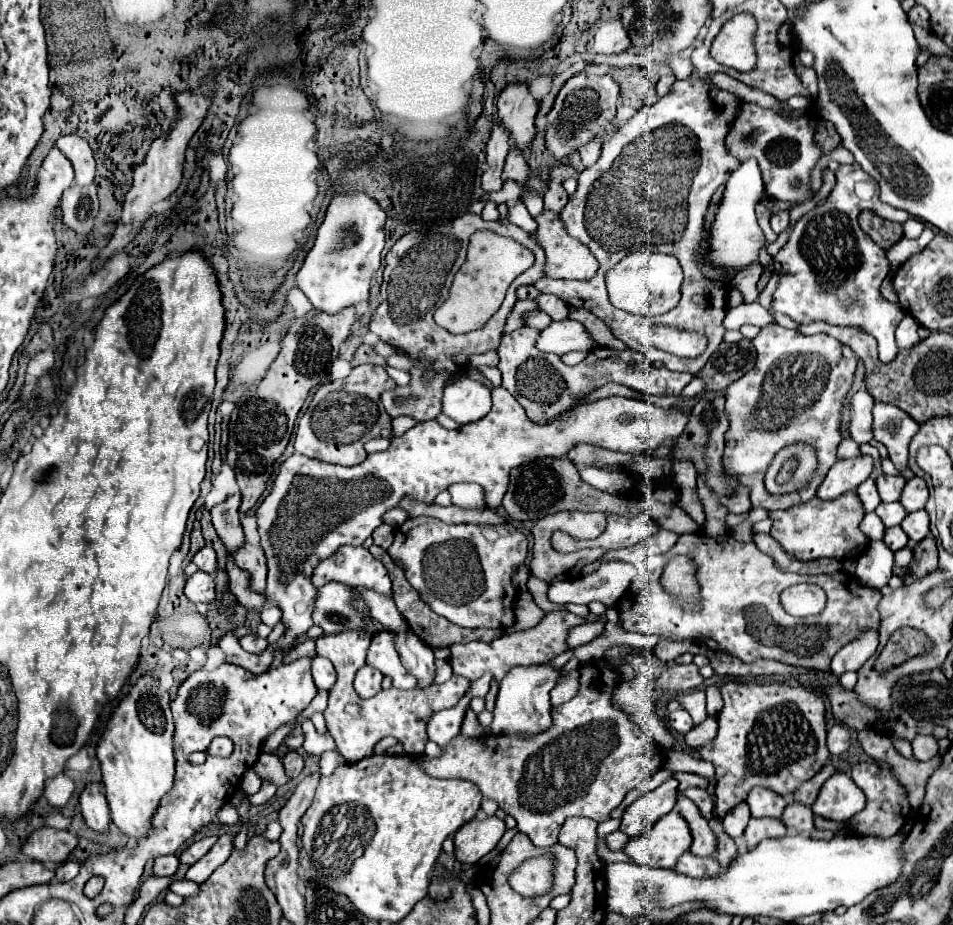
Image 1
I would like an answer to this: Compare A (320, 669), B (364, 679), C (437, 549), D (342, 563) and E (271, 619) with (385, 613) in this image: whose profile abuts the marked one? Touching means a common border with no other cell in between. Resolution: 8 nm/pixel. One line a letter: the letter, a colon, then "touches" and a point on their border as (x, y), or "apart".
A: apart
B: apart
C: apart
D: touches (372, 589)
E: apart

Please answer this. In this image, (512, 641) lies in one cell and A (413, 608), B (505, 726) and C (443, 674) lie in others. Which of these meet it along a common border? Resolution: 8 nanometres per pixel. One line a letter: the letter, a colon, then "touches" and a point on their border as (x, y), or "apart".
A: touches (477, 640)
B: touches (521, 665)
C: touches (450, 666)

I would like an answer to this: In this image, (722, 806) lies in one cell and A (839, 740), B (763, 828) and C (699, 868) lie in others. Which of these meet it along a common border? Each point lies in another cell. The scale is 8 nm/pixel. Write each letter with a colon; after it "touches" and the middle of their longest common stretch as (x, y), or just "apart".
A: touches (826, 745)
B: apart
C: apart

